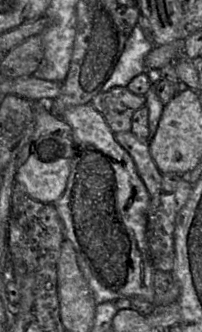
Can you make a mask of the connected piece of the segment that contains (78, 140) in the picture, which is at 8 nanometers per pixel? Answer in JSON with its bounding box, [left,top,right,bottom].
[53,103,180,305]

